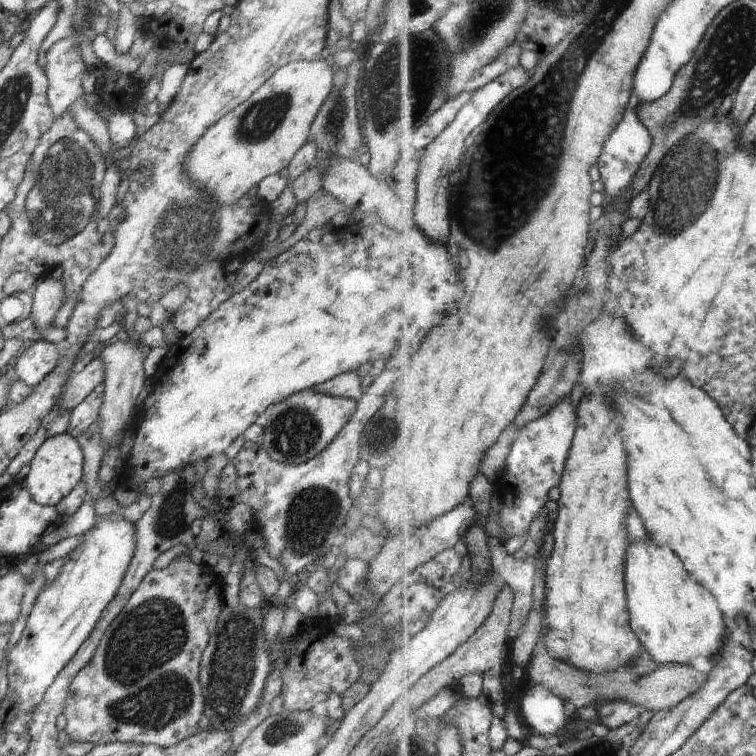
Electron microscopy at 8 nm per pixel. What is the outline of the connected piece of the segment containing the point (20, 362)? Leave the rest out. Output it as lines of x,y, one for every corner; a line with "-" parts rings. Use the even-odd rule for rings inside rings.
38,339
21,349
13,359
11,368
15,378
35,387
43,382
58,366
59,350
54,343

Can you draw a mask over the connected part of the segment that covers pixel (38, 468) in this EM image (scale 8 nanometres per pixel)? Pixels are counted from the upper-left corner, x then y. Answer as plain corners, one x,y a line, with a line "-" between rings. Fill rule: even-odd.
67,432
48,437
29,463
30,470
21,483
28,489
34,502
42,506
55,507
83,480
85,458
78,441

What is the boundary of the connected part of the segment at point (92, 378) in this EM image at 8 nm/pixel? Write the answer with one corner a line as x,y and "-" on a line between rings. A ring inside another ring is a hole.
100,357
94,358
80,372
72,373
61,392
62,406
59,412
71,412
105,379
105,362

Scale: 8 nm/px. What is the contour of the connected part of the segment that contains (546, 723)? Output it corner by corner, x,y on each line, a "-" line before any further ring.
544,688
538,692
526,694
526,698
522,700
522,712
536,732
552,740
550,736
568,728
564,702
565,698
556,696
549,688

